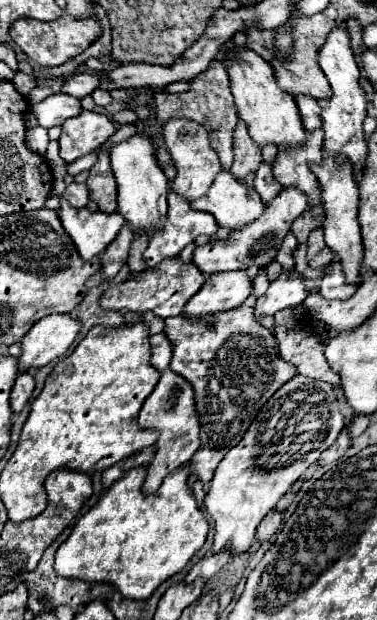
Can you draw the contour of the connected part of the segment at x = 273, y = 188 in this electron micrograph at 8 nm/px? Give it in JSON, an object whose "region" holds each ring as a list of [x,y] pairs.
{"region":[[[263,162],[259,166],[259,170],[255,172],[253,184],[255,184],[255,190],[259,192],[259,196],[261,196],[263,202],[271,202],[271,198],[275,198],[279,194],[279,190],[281,190],[281,184],[273,178],[273,172],[271,170],[273,170],[271,164]]]}

